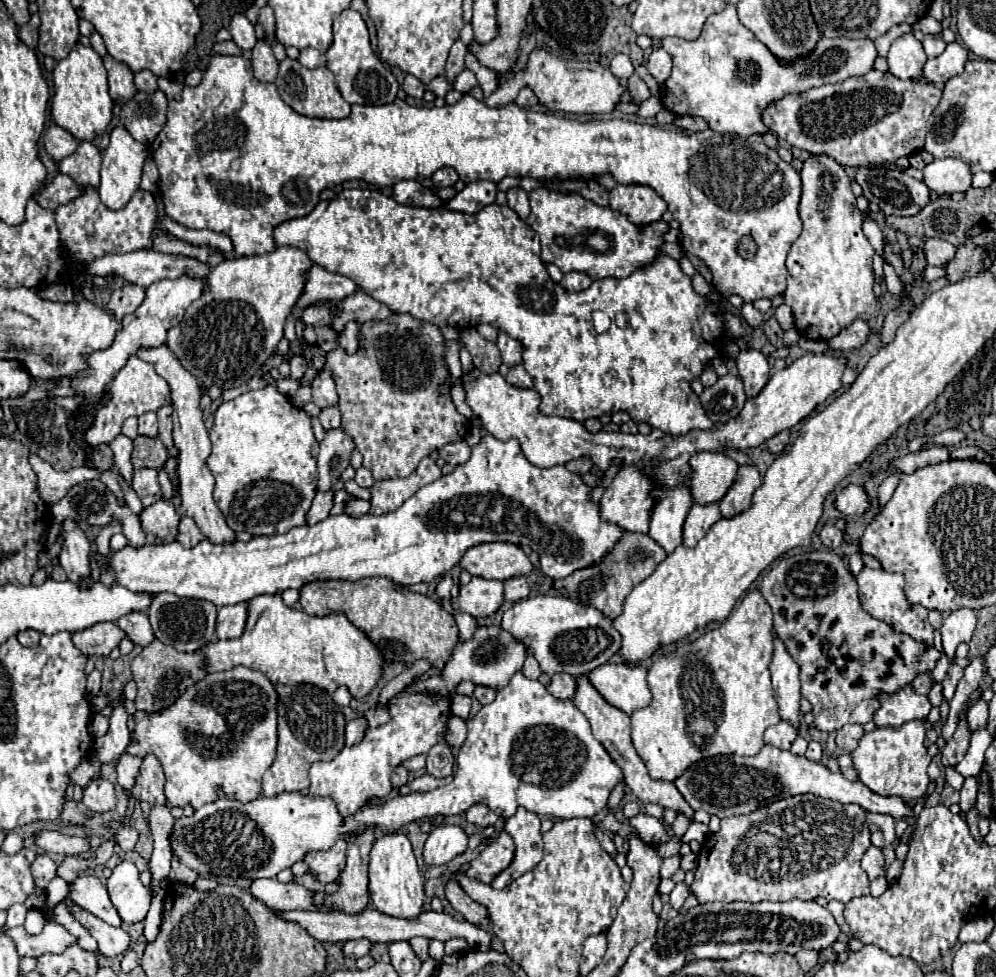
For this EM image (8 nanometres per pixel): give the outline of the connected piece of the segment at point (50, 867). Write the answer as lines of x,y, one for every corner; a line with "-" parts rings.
40,854
40,856
36,856
36,860
32,862
30,872
32,872
32,876
34,876
36,886
38,886
38,888
46,888
48,882
56,876
56,862
54,862
50,856

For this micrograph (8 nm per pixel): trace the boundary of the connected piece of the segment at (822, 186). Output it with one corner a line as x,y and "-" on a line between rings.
810,156
802,168
802,200
800,200
800,218
804,222
802,234
790,246
788,252
788,288
784,292
784,304
788,304
794,312
794,326
800,336
810,340
828,340
836,336
844,326
850,326
856,318
868,320
876,312
876,296
872,292
874,286
874,270
872,270
872,254
868,238
862,232
862,214
856,208
856,198
850,188
850,178
844,168
830,156

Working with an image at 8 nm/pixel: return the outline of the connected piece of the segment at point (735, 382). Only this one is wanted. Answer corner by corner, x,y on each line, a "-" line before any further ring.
720,376
714,386
704,388
704,392
700,394
700,402
714,424
724,424
730,418
736,418
742,410
746,402
744,384
738,376

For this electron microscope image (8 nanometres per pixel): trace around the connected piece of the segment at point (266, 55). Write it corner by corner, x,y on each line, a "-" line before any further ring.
260,40
254,50
252,50
252,68
254,68
254,76
260,80
260,82
274,82
276,74
278,74
278,60
274,58
274,52
272,48

